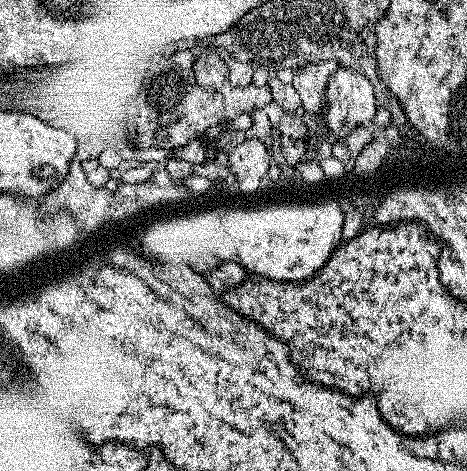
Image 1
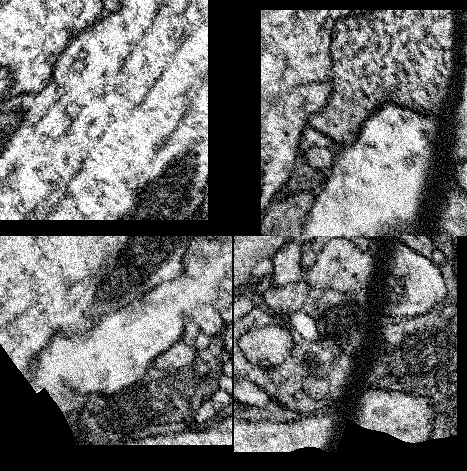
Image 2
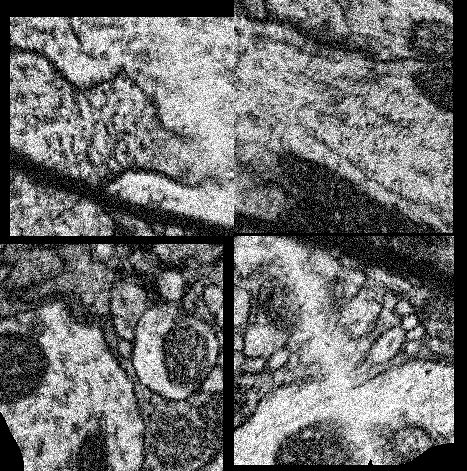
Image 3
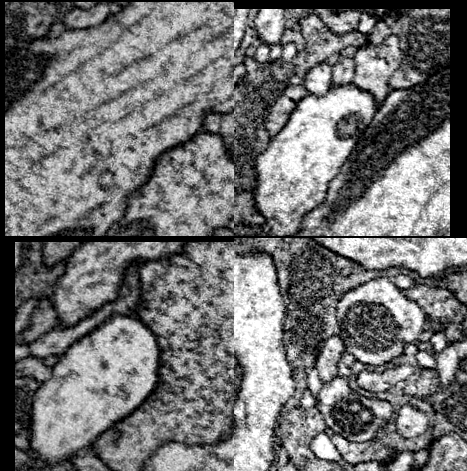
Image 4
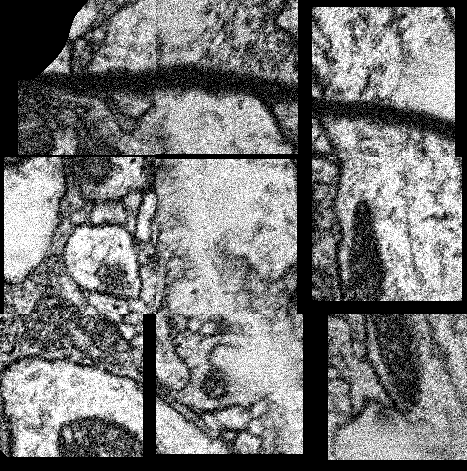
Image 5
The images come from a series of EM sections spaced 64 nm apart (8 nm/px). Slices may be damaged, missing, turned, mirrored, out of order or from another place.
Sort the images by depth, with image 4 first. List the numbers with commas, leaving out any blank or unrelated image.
4, 3, 2, 5, 1

